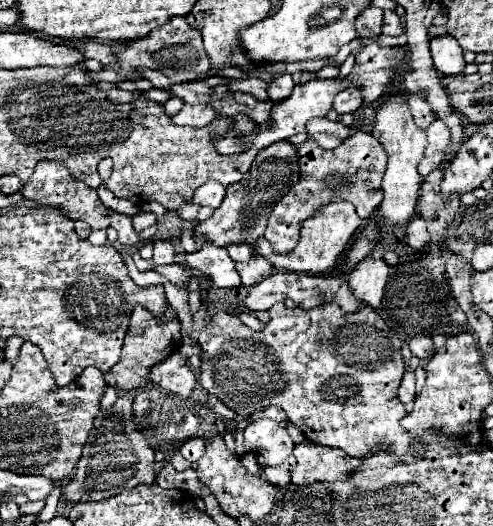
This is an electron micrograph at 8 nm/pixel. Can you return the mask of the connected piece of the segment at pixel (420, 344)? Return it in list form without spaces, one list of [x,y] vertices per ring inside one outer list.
[[[414,336],[414,338],[408,340],[408,344],[410,344],[412,354],[414,354],[416,358],[424,360],[424,362],[430,362],[432,356],[434,356],[434,352],[436,352],[434,342],[432,342],[432,338],[428,338],[428,336]]]

